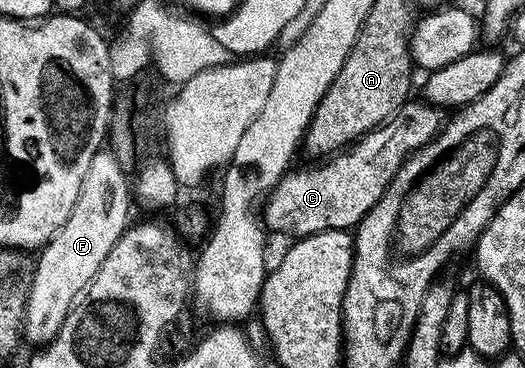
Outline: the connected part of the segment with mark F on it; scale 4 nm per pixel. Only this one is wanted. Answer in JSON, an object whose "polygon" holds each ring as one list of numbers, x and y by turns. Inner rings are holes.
{"polygon":[[96,152,86,182,82,182,78,202,74,202,74,210,70,210,70,218,66,218,52,239,39,249,24,311,22,336,27,343,29,340,36,346,43,346,56,338,72,305,80,299,88,283,98,274,102,262,106,262,106,254,110,254,120,235,129,227,130,180,124,177,124,172,125,165,121,164,115,152]]}

